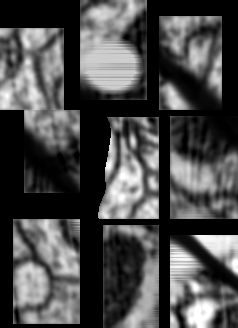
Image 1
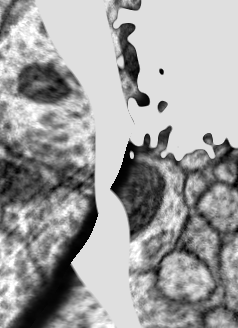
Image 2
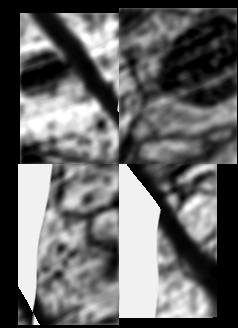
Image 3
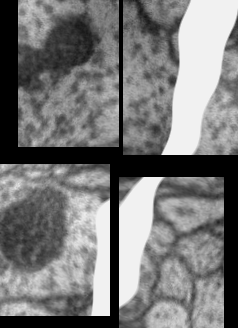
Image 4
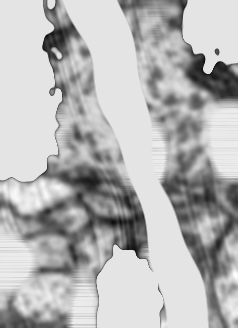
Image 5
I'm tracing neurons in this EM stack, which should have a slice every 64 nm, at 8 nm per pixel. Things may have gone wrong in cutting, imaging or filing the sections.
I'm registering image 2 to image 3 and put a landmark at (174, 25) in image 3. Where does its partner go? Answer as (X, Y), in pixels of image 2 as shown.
(79, 209)

